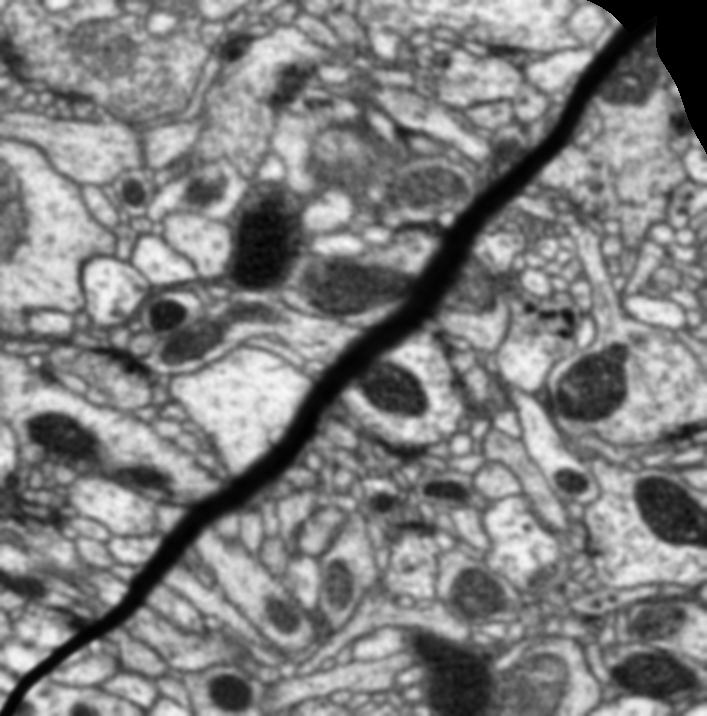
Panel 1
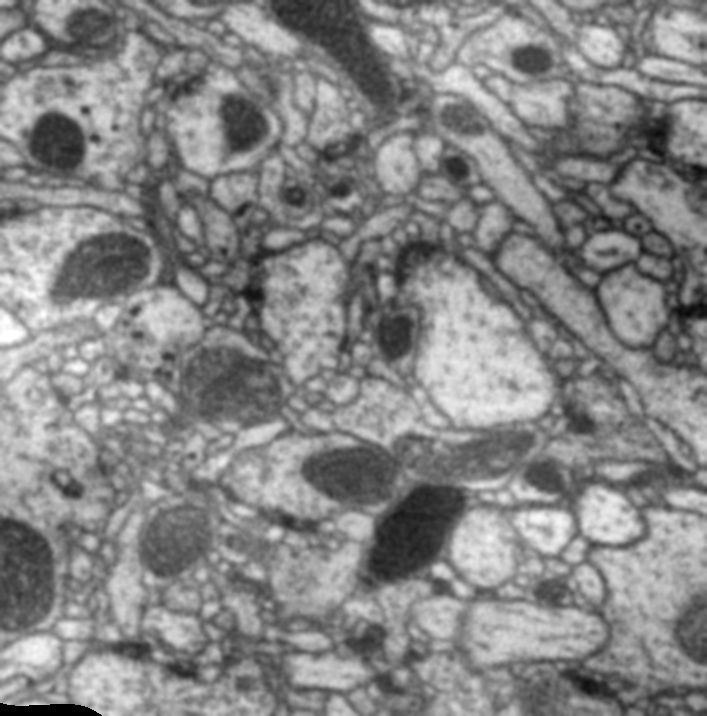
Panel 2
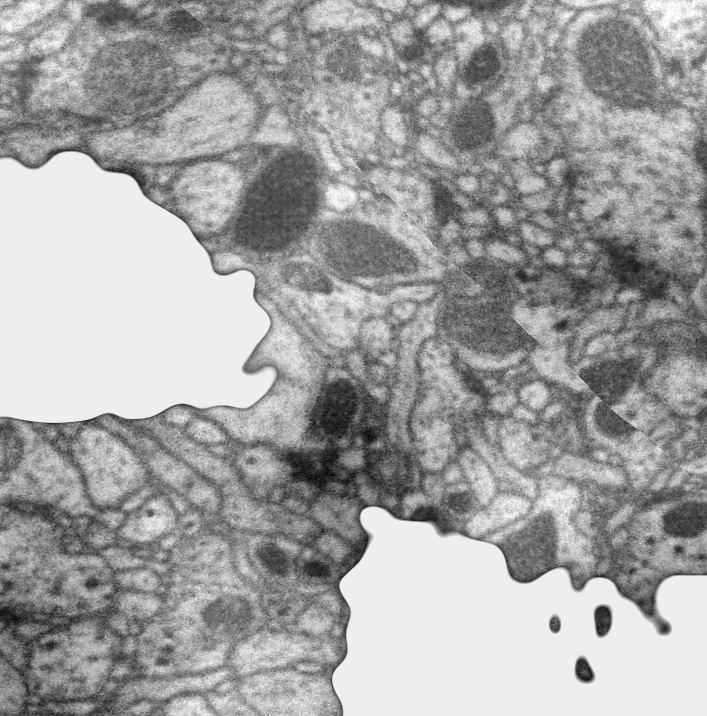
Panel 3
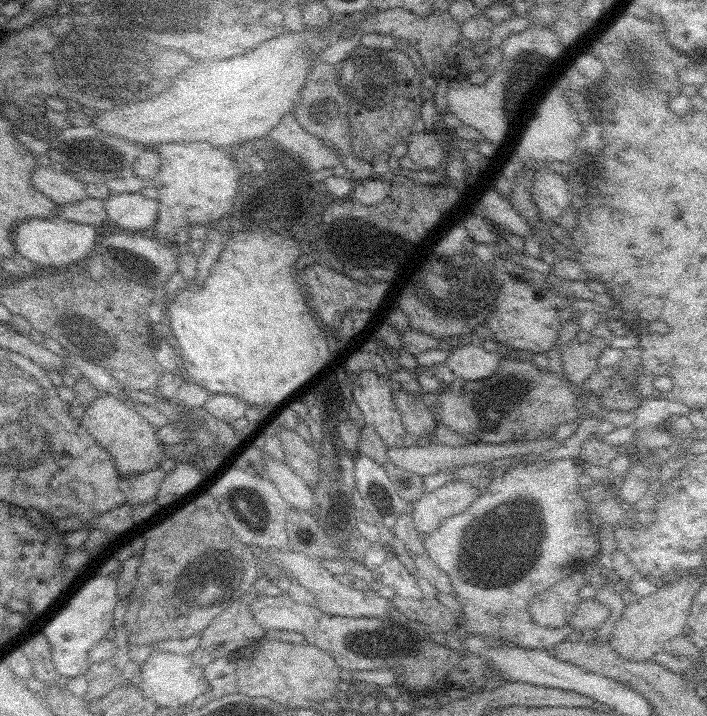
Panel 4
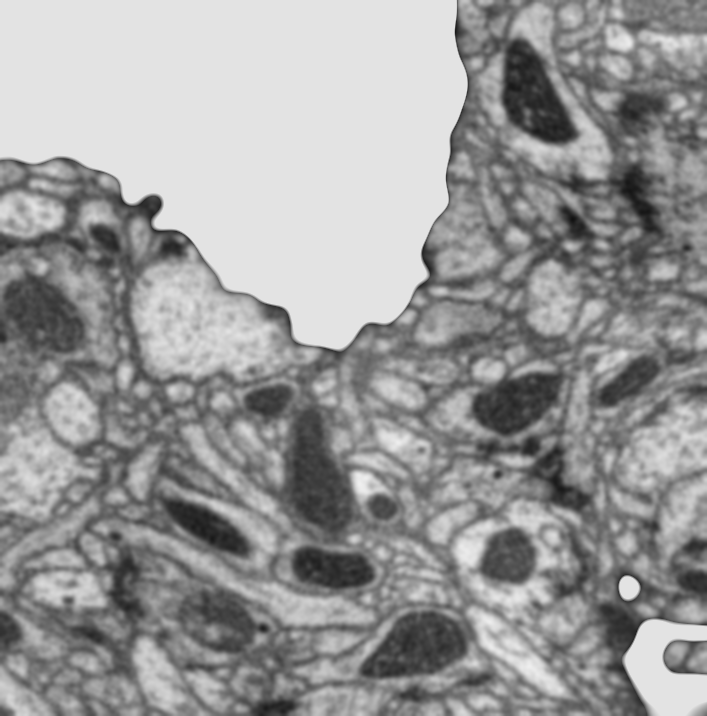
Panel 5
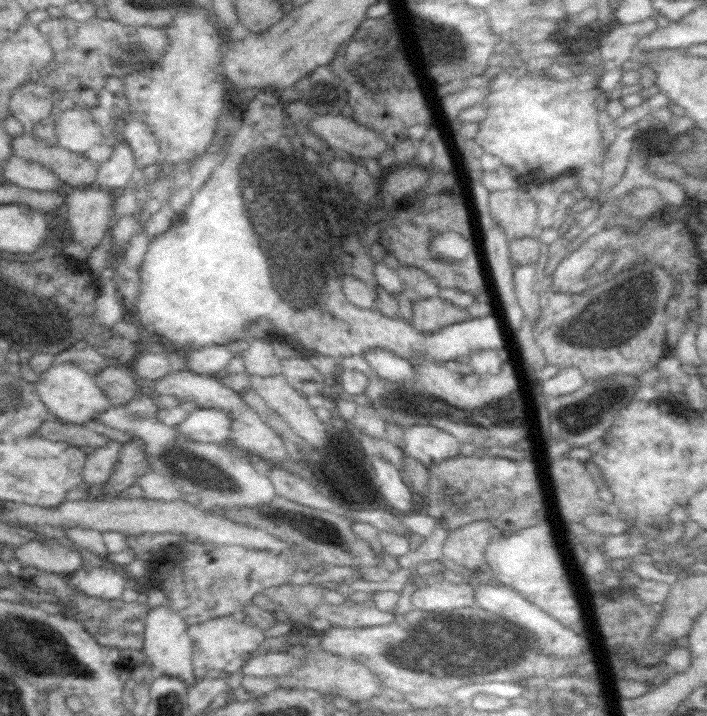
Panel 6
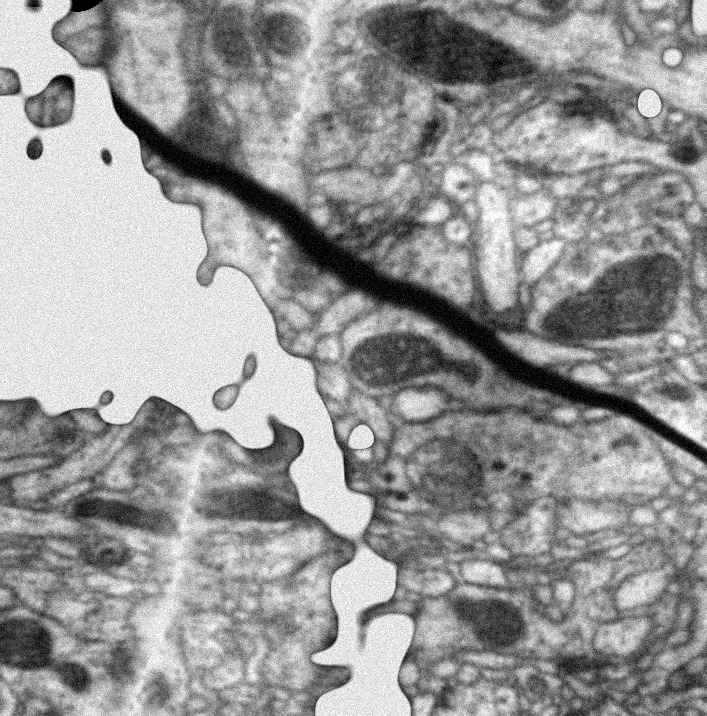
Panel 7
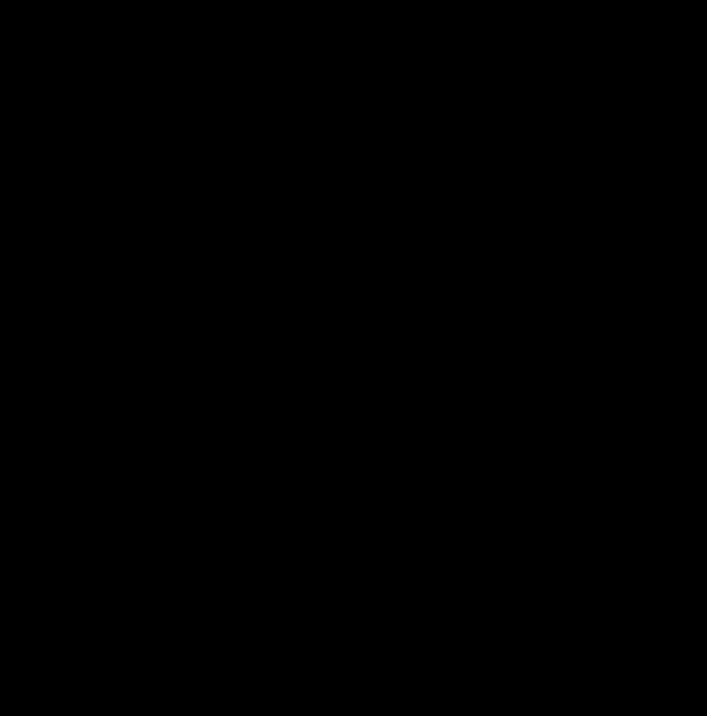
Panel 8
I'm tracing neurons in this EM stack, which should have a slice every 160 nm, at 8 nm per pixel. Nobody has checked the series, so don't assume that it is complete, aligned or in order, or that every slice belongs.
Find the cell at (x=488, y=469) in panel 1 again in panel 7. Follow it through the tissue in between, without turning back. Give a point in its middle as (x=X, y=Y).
(x=463, y=527)

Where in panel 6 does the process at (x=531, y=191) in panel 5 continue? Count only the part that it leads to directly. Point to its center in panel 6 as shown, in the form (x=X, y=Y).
(x=517, y=215)

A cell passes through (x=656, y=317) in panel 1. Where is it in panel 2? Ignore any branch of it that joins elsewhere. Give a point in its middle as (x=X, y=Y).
(x=2, y=330)

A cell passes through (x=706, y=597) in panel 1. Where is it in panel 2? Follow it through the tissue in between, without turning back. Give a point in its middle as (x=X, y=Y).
(x=15, y=47)

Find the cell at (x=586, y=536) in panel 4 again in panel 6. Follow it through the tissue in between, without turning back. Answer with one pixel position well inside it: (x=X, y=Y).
(x=535, y=562)

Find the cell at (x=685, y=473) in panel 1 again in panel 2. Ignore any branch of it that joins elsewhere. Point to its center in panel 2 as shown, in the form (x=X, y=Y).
(x=0, y=152)

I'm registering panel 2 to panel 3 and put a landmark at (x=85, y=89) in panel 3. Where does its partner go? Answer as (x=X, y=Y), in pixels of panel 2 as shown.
(x=574, y=705)

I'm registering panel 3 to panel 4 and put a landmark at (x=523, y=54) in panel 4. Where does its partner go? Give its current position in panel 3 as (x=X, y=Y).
(x=478, y=36)

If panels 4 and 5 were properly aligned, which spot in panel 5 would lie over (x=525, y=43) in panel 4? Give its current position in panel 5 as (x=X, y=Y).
(x=510, y=24)

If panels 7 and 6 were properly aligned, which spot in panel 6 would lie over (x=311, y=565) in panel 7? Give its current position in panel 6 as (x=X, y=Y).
(x=310, y=570)

